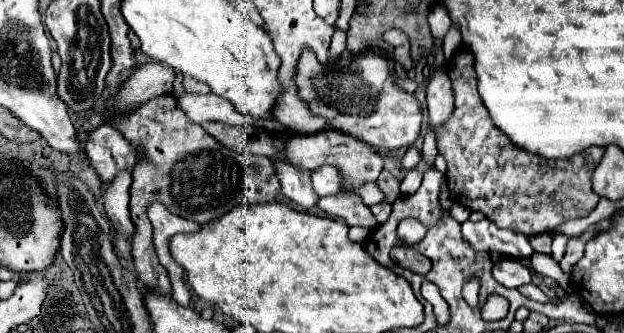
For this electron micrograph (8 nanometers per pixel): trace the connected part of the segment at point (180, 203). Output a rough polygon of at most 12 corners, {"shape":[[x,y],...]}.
{"shape":[[170,94],[110,124],[132,172],[134,268],[172,292],[146,208],[208,224],[274,202],[270,158],[224,148]]}

